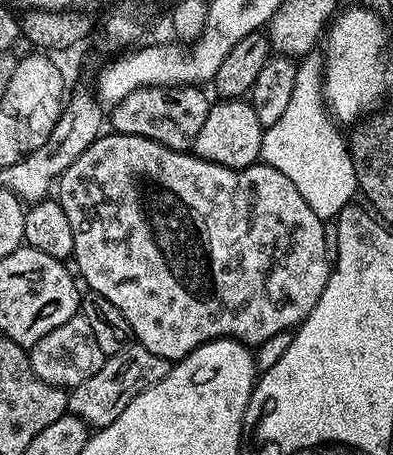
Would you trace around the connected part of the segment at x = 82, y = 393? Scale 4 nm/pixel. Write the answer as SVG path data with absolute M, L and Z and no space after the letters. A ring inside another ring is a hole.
M132 343L120 353L112 353L106 358L97 371L97 375L89 375L85 383L81 383L75 389L70 390L67 399L67 408L70 416L80 417L92 430L98 431L109 427L138 393L144 393L149 387L161 383L165 375L169 375L172 362L161 359L161 355L153 355L146 347L138 343Z

